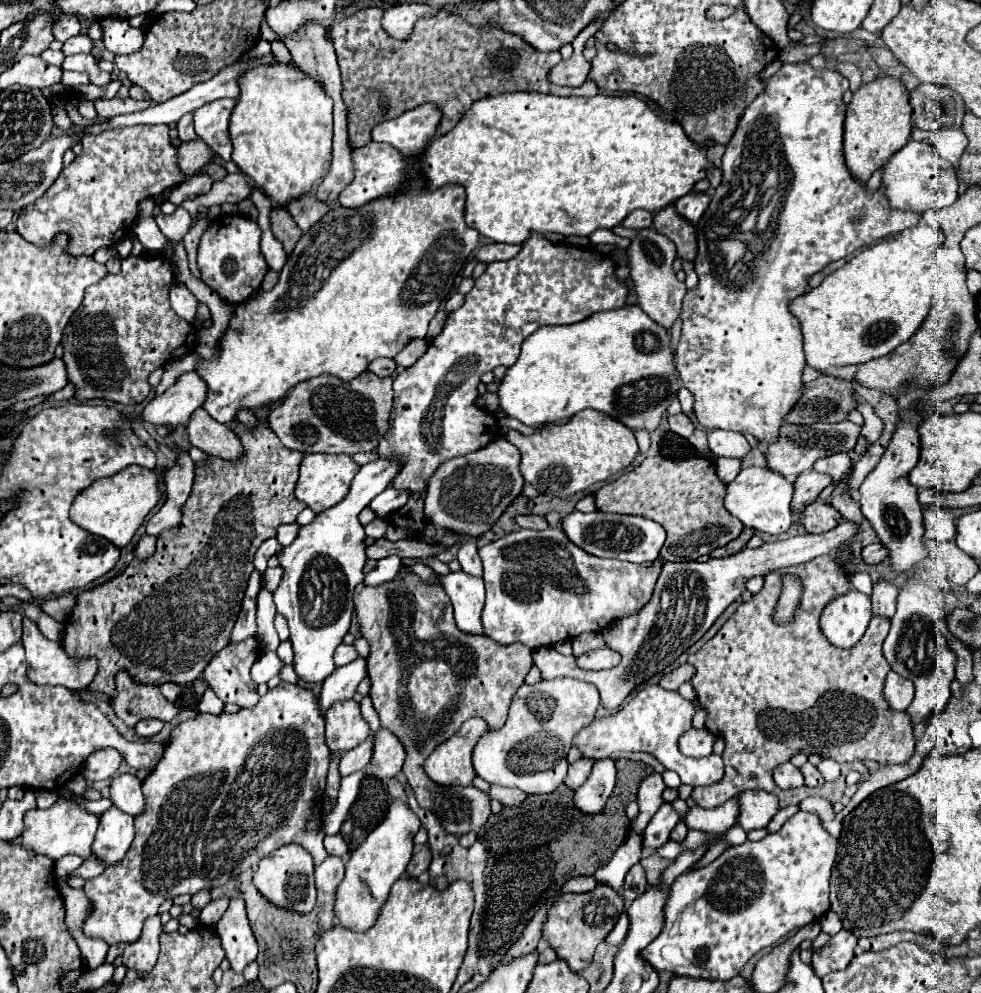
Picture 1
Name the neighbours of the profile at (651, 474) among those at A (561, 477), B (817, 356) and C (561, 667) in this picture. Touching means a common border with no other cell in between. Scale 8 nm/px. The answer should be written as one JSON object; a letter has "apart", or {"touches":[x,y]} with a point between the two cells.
{"A":{"touches":[613,477]},"B":"apart","C":{"touches":[680,561]}}

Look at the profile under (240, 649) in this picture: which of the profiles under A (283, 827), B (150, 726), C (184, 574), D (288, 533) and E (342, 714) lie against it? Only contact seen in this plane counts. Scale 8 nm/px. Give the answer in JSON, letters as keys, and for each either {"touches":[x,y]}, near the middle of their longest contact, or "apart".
{"A":{"touches":[253,706]},"B":"apart","C":{"touches":[215,655]},"D":"apart","E":"apart"}

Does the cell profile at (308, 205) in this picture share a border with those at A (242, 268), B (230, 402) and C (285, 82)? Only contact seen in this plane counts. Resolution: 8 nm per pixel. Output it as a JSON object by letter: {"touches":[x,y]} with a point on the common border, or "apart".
{"A":"apart","B":{"touches":[318,221]},"C":{"touches":[298,197]}}

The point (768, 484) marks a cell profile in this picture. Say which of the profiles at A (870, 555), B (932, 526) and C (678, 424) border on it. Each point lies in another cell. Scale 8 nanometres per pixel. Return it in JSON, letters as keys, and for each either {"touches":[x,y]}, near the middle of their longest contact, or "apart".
{"A":"apart","B":"apart","C":"apart"}

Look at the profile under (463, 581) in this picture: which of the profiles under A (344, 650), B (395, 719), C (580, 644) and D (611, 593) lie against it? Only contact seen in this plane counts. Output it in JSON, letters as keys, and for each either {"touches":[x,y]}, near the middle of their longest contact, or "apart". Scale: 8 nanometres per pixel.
{"A":"apart","B":{"touches":[451,605]},"C":"apart","D":{"touches":[483,606]}}

